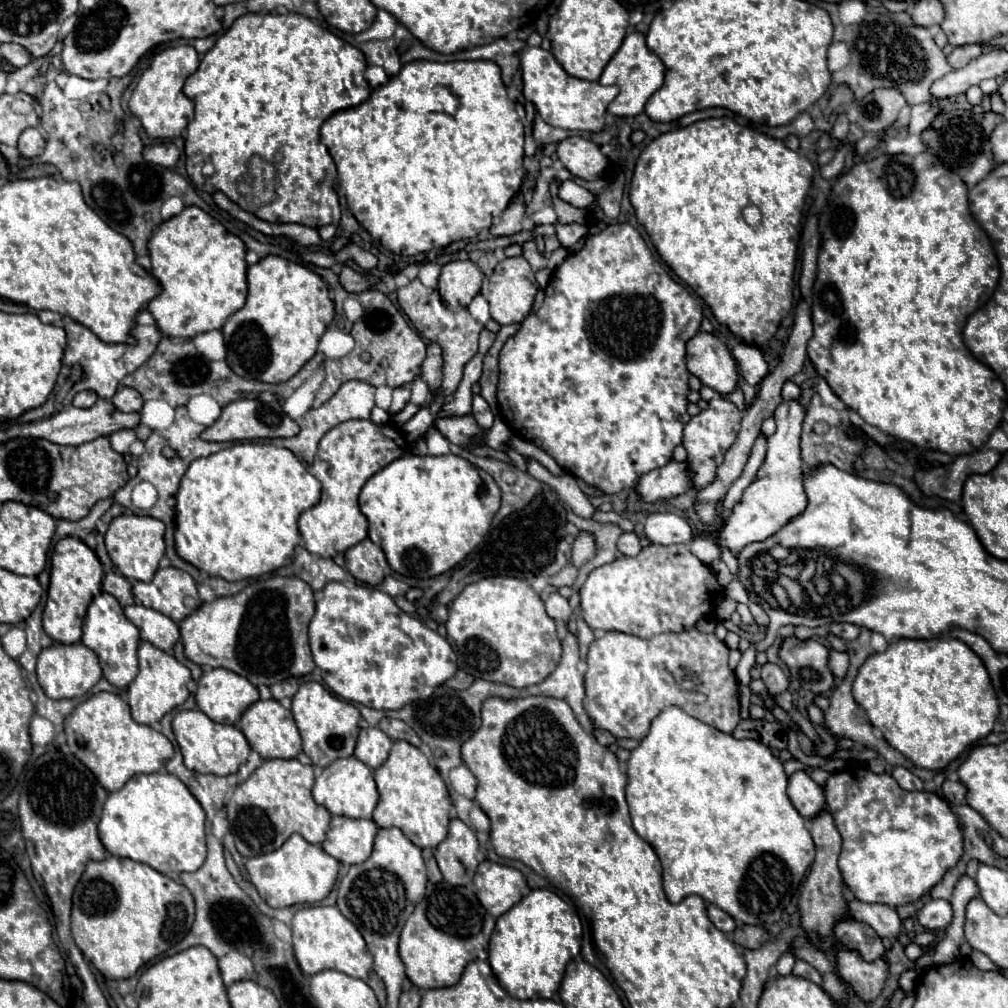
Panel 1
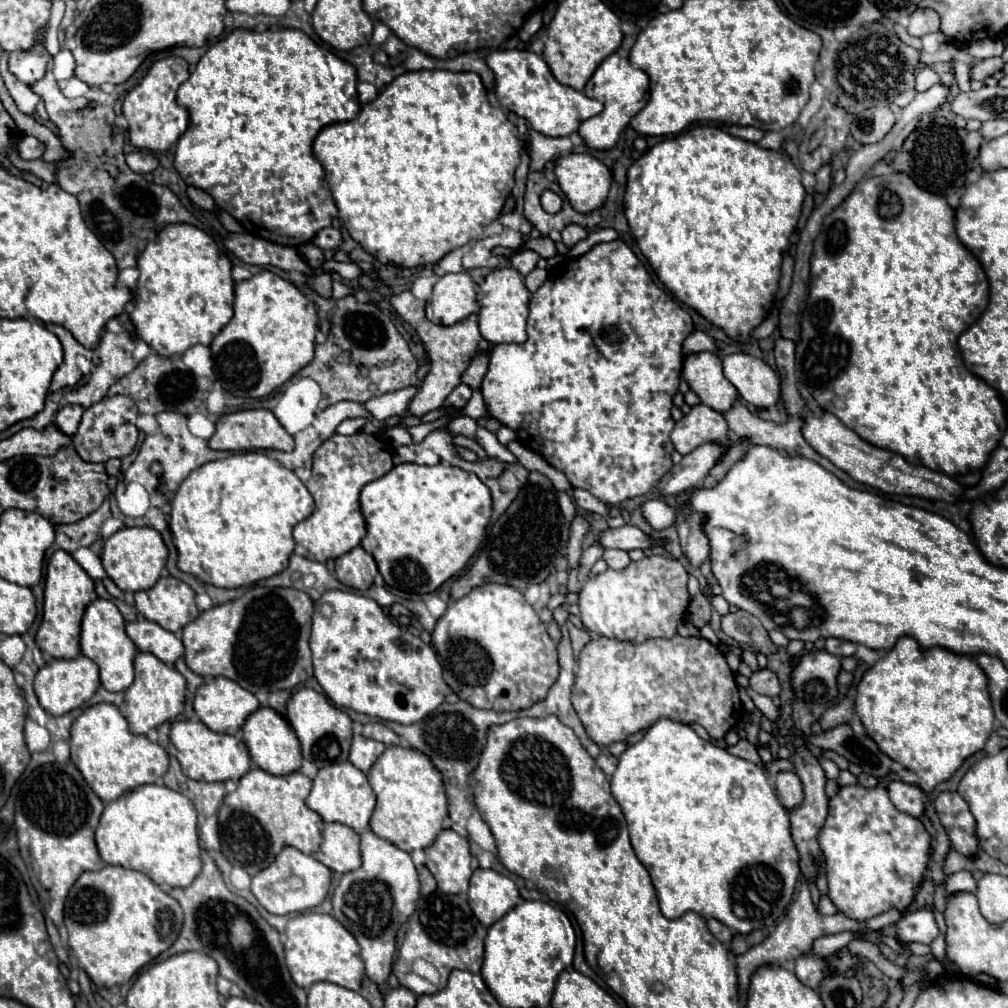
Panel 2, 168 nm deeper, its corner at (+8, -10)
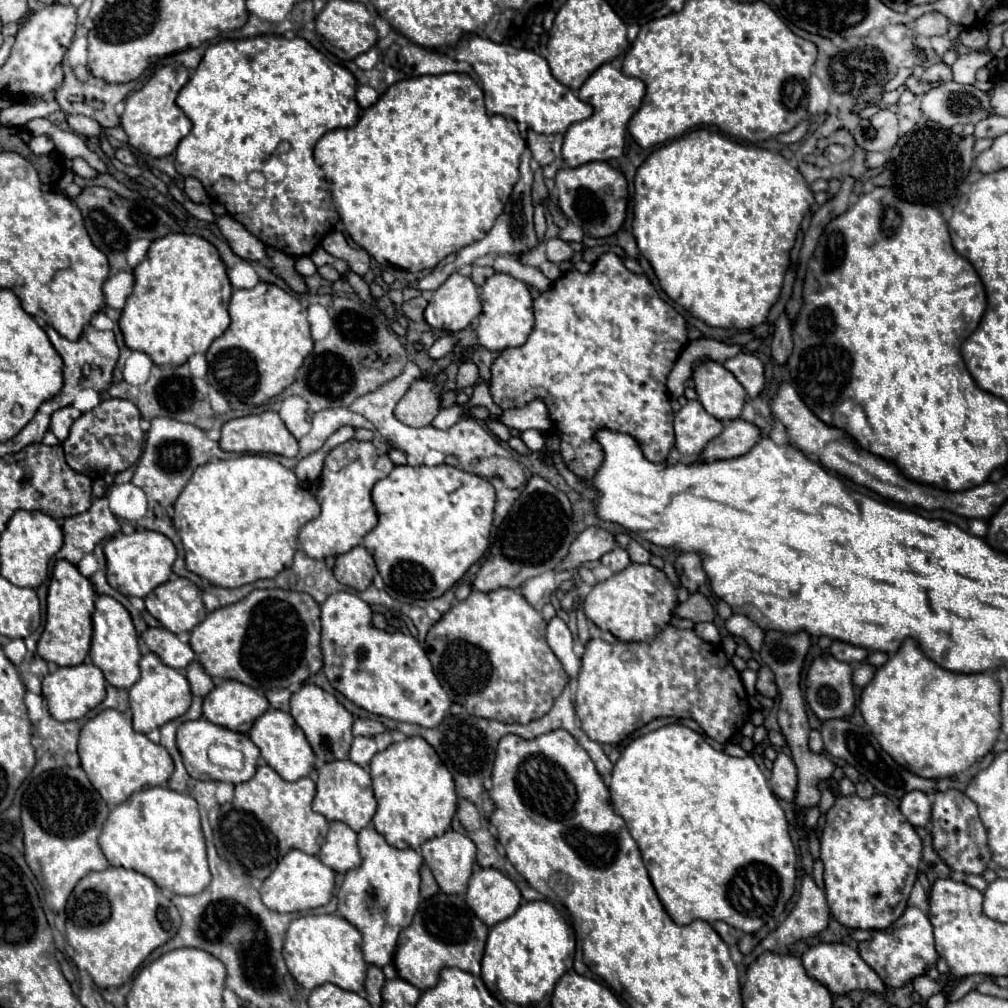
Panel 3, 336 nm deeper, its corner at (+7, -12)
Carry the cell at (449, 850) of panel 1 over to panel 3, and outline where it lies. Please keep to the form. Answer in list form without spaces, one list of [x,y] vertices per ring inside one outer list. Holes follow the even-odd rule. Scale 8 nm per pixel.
[[[446,831],[442,837],[426,841],[420,849],[424,863],[430,867],[440,889],[448,895],[464,895],[472,865],[476,859],[476,845],[462,833]]]

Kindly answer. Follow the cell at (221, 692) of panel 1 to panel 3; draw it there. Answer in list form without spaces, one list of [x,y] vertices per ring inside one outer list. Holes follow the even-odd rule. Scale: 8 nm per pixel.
[[[226,679],[204,697],[204,717],[236,733],[248,733],[252,723],[270,707],[268,699],[252,687]]]

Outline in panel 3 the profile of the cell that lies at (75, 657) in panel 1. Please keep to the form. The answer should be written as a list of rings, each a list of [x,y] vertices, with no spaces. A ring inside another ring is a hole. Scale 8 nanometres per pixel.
[[[80,663],[74,667],[58,667],[58,671],[48,673],[42,679],[42,695],[48,703],[48,711],[58,721],[74,721],[84,717],[90,709],[94,709],[106,693],[106,681],[102,671],[94,663]]]

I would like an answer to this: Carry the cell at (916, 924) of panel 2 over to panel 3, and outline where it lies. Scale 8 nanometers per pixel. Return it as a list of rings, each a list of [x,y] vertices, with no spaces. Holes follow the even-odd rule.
[[[906,907],[904,915],[898,921],[882,931],[874,931],[872,941],[860,943],[860,955],[890,987],[900,987],[906,981],[924,975],[926,967],[934,965],[938,959],[938,953],[934,949],[932,923],[928,915],[922,913],[918,907]]]

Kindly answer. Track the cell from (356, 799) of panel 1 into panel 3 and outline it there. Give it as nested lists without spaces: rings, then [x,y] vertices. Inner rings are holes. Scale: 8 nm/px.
[[[350,759],[330,761],[318,769],[318,783],[316,783],[316,797],[312,809],[324,815],[328,821],[342,821],[352,827],[356,833],[370,825],[372,815],[376,811],[376,799],[372,793],[370,775],[360,765],[352,763]]]

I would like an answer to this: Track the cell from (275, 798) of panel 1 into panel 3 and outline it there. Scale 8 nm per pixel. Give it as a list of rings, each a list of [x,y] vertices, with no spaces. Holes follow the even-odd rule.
[[[260,765],[250,781],[236,785],[234,799],[224,807],[222,819],[218,819],[216,849],[220,857],[240,873],[262,881],[290,849],[318,853],[328,833],[328,821],[312,811],[314,793],[316,785],[310,777],[288,783],[272,767]]]

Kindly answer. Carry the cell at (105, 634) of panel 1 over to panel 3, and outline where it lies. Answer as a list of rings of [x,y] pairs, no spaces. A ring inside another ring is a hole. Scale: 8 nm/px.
[[[100,595],[96,599],[96,609],[92,615],[92,645],[90,645],[90,659],[96,667],[102,669],[104,679],[116,689],[130,689],[138,679],[138,661],[142,657],[138,645],[138,633],[132,625],[130,613],[112,597]]]

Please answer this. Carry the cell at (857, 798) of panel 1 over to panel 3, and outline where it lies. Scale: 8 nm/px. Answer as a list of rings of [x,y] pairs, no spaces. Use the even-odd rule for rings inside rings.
[[[856,793],[850,797],[838,797],[834,807],[826,813],[826,827],[820,843],[826,901],[838,923],[852,929],[874,931],[886,929],[904,913],[908,895],[922,867],[922,841],[892,799],[886,795],[872,795],[870,799],[862,799]]]

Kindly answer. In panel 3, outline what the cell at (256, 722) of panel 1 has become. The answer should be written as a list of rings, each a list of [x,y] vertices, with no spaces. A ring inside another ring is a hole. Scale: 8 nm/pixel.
[[[268,709],[264,715],[260,715],[250,731],[252,743],[260,749],[262,759],[286,781],[296,781],[300,777],[306,777],[312,767],[314,767],[314,753],[312,747],[308,745],[302,729],[296,725],[290,713],[278,711],[278,709]]]

